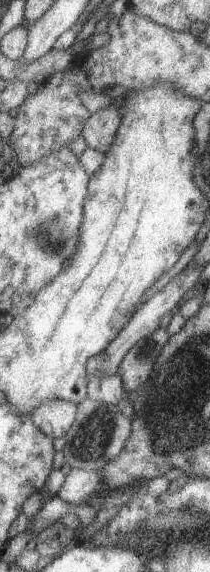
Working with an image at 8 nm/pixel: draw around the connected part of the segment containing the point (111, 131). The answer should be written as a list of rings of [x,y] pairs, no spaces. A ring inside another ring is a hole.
[[[112,106],[91,114],[82,132],[90,149],[104,154],[110,150],[121,125],[119,109],[120,106]]]

